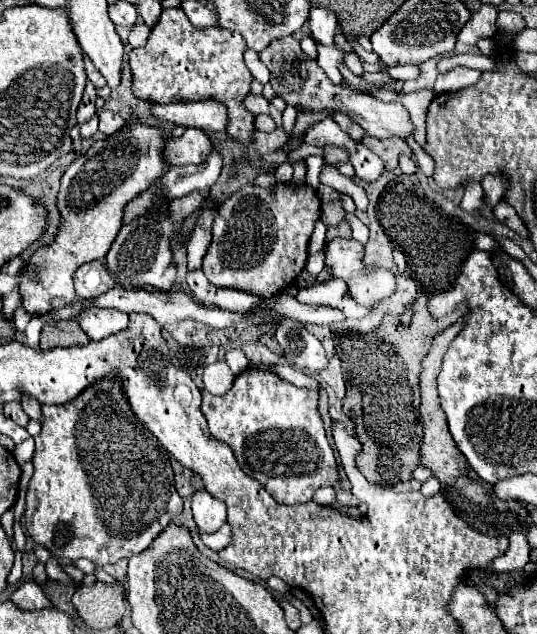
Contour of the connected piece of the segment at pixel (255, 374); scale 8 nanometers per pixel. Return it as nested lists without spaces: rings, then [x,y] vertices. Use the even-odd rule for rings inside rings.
[[[249,368],[235,378],[235,384],[227,394],[213,396],[205,390],[201,394],[203,394],[201,410],[209,422],[211,436],[219,442],[225,442],[233,450],[235,460],[241,466],[241,470],[247,476],[251,476],[253,480],[261,482],[261,486],[277,502],[305,504],[313,498],[317,488],[333,486],[339,480],[335,454],[333,454],[333,448],[325,436],[325,428],[323,428],[323,422],[317,412],[319,394],[315,390],[297,388],[269,370]]]

